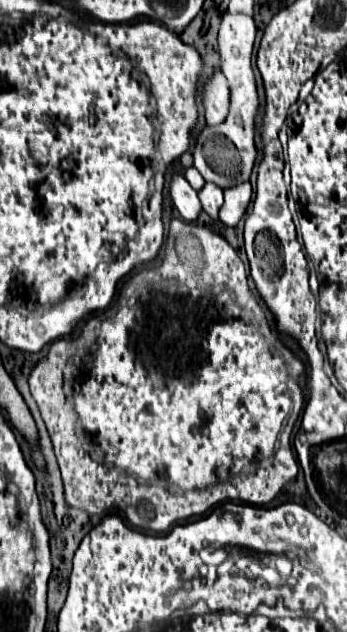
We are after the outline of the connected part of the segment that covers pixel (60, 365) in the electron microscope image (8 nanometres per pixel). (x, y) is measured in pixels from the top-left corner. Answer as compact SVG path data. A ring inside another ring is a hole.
M173 219L165 245L165 256L161 259L159 266L145 267L145 269L133 273L133 277L123 285L123 291L121 291L121 297L117 299L117 303L111 309L107 309L101 317L95 317L95 319L97 321L93 321L93 329L91 331L83 329L81 339L75 339L75 343L73 343L73 339L67 338L55 341L51 345L49 355L35 365L35 369L31 371L31 377L29 377L31 395L37 401L41 417L47 425L49 435L51 435L55 455L59 461L59 469L61 469L61 477L63 477L63 485L65 485L65 499L71 507L83 509L89 515L121 513L123 511L123 515L127 517L127 521L131 525L161 533L161 531L167 531L177 519L205 513L213 505L223 503L223 501L245 501L245 503L253 503L253 505L265 505L265 503L273 501L275 495L283 489L283 485L297 475L297 461L293 457L291 434L300 412L305 406L303 405L305 397L303 389L301 389L301 379L304 375L306 376L307 366L281 343L279 335L267 323L266 310L261 301L258 302L255 294L249 291L244 263L223 237L219 237L217 233L213 233L205 225L183 223L179 219ZM231 293L233 293L233 297L237 297L237 301L241 301L241 305L237 305L231 299ZM67 343L71 349L69 357L65 355ZM73 411L77 415L77 421L83 425L85 433L73 433ZM89 445L93 445L97 457L103 461L97 461L97 457L91 457ZM105 463L109 463L113 467L105 469Z

